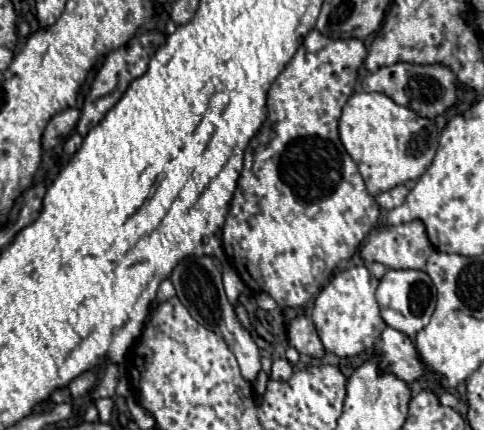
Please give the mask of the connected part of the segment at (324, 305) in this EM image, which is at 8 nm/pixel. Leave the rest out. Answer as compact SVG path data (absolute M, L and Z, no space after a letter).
M360 264L336 274L328 282L328 286L320 291L314 302L312 321L326 350L334 352L340 358L356 356L368 346L370 338L380 336L386 324L380 318L376 288L378 288L378 278L366 266Z

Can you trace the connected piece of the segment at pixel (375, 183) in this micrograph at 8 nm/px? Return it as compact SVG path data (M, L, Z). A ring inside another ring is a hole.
M382 92L352 94L340 116L340 140L360 168L366 188L372 196L386 192L424 174L438 150L438 124L416 114L406 106L398 106Z

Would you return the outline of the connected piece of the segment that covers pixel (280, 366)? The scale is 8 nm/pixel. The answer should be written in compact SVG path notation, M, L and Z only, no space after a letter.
M276 358L274 362L272 362L272 372L270 372L270 378L274 378L274 380L288 380L290 376L292 376L292 366L290 366L290 362L286 360L286 358Z

